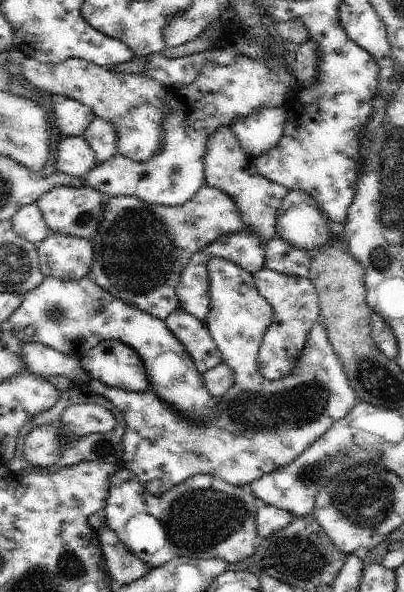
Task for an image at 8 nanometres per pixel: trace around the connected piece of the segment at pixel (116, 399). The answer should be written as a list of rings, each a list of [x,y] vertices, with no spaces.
[[[211,258],[207,262],[207,274],[211,280],[209,286],[211,310],[207,314],[205,324],[220,350],[222,362],[235,372],[235,386],[220,397],[217,404],[217,418],[213,422],[203,426],[197,422],[189,422],[185,416],[177,414],[175,410],[169,408],[169,404],[157,398],[157,394],[150,388],[138,393],[107,386],[98,380],[90,380],[88,383],[95,394],[107,398],[123,413],[125,432],[122,436],[122,458],[119,464],[134,472],[139,482],[156,497],[169,492],[177,484],[199,473],[221,478],[229,484],[238,484],[239,487],[251,484],[272,470],[291,464],[306,448],[309,448],[310,444],[321,438],[337,420],[345,418],[349,410],[359,401],[357,393],[349,384],[340,357],[329,344],[327,329],[320,320],[313,324],[305,348],[295,362],[291,374],[281,380],[267,380],[258,370],[257,356],[262,338],[272,322],[272,306],[269,306],[269,302],[257,292],[253,275],[241,266],[237,266],[235,262],[223,258]]]

